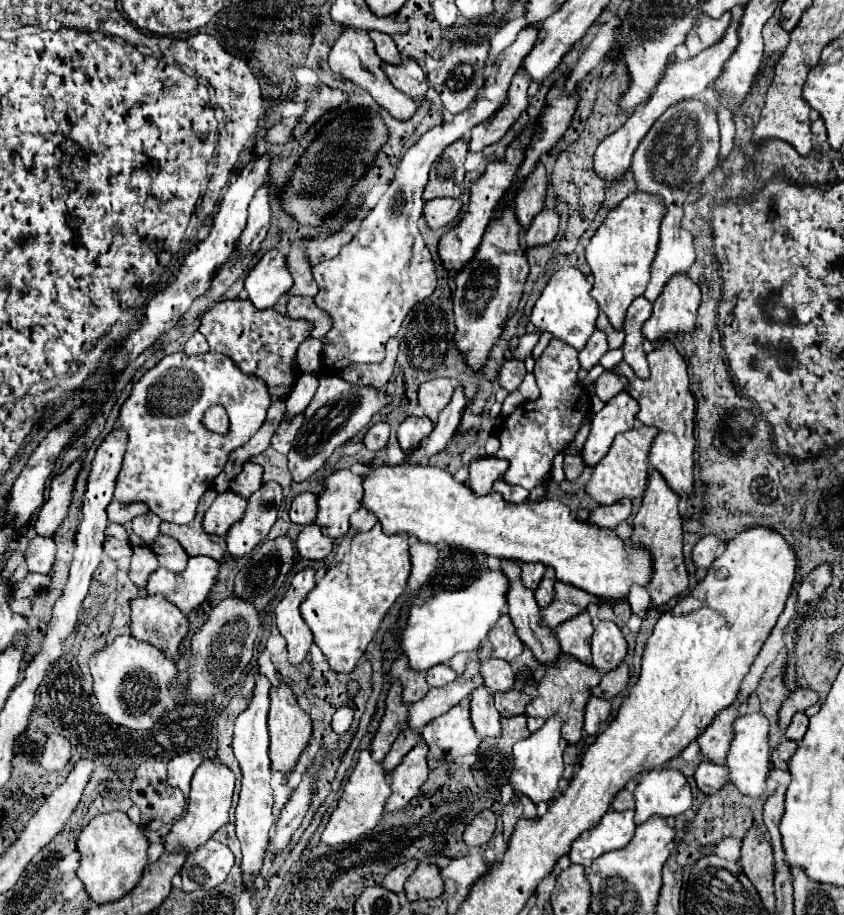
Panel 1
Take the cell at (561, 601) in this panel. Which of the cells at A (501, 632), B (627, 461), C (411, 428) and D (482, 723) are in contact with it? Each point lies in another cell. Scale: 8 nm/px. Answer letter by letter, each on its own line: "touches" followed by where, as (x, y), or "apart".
A: apart
B: apart
C: apart
D: apart

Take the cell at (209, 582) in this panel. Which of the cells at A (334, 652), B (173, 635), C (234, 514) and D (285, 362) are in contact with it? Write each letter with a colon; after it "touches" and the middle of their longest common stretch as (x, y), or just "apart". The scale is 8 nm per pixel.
A: apart
B: touches (169, 601)
C: apart
D: apart

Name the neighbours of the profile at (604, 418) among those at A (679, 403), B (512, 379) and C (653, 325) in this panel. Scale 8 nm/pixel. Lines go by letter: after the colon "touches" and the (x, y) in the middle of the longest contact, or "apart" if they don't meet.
A: touches (636, 400)
B: apart
C: apart

